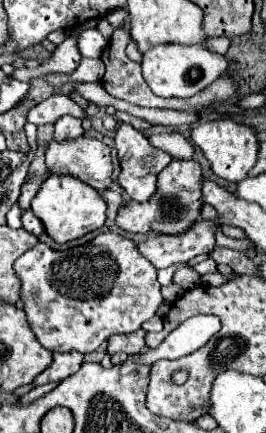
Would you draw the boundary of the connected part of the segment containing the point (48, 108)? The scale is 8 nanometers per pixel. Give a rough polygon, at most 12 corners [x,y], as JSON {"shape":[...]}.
{"shape":[[52,94],[28,112],[28,122],[54,124],[62,116],[90,120],[68,96]]}

